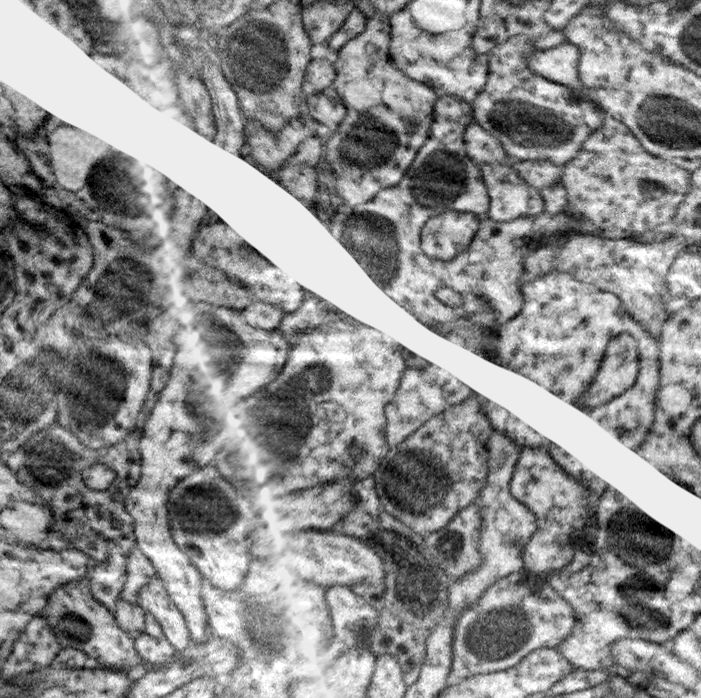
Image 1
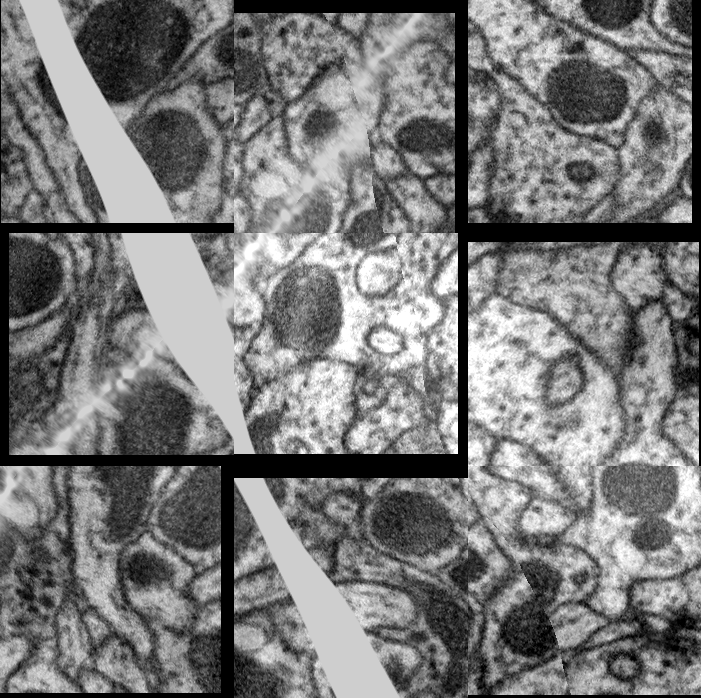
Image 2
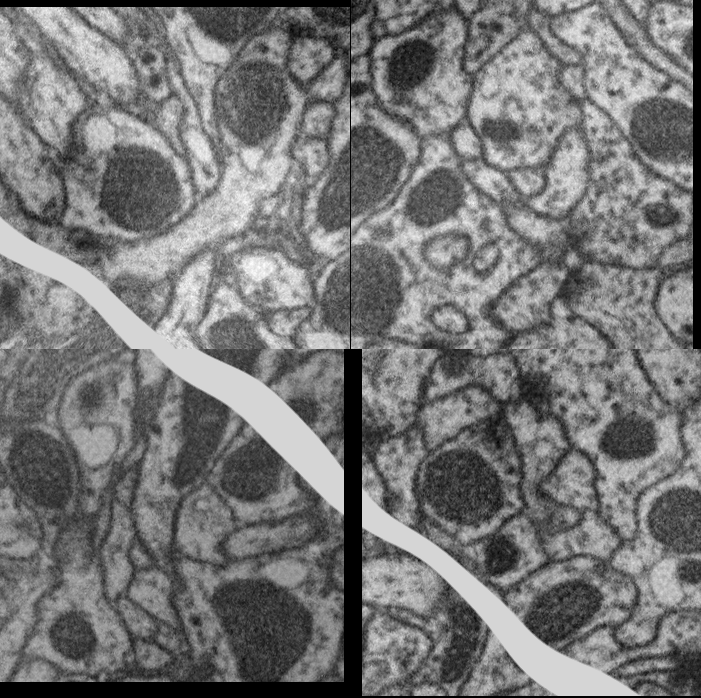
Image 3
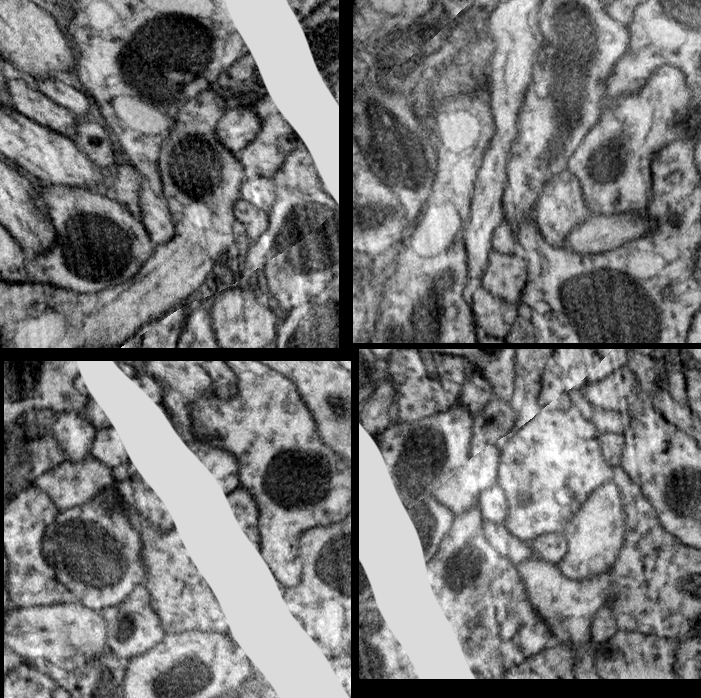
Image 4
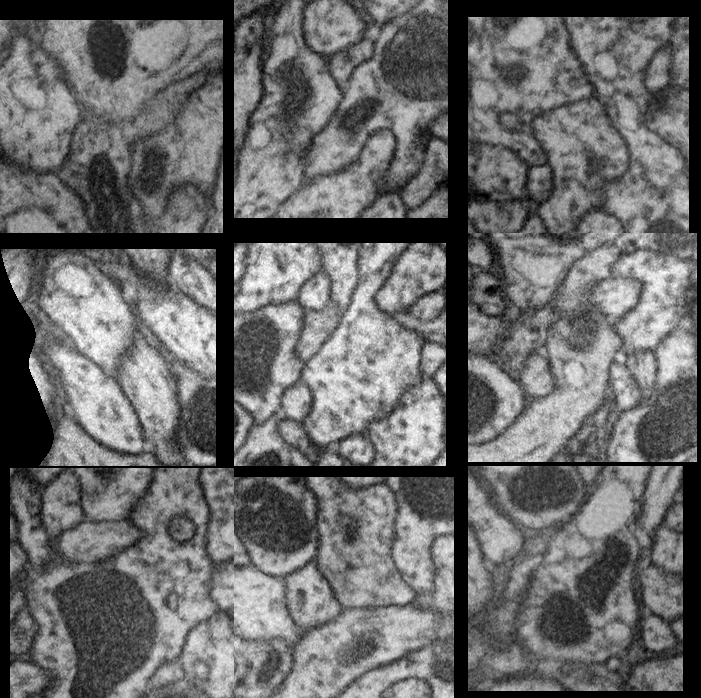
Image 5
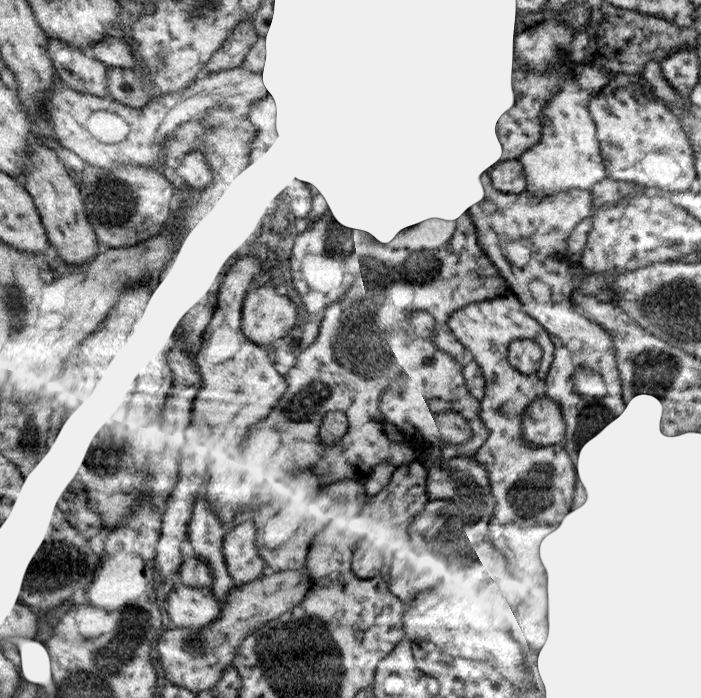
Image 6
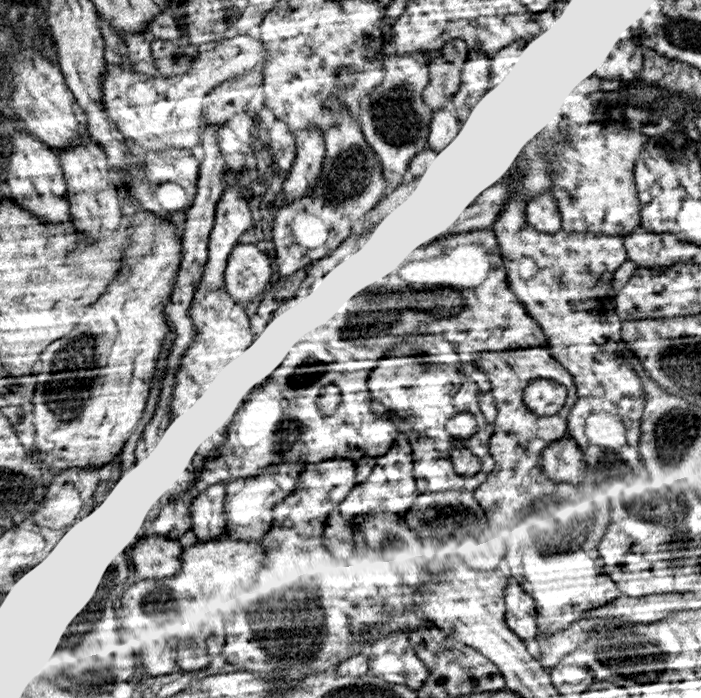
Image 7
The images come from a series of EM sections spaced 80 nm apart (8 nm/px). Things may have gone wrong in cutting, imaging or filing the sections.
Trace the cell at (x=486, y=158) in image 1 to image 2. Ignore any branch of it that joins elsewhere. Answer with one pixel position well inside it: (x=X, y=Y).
(x=388, y=163)

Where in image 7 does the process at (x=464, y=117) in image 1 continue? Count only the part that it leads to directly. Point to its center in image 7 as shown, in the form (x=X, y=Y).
(x=454, y=290)

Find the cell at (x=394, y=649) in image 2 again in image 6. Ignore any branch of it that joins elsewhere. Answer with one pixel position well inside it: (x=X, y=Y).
(x=398, y=683)

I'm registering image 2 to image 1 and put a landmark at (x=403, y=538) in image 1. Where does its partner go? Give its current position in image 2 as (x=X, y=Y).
(x=415, y=573)

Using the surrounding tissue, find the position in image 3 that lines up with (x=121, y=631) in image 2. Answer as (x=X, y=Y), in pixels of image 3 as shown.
(x=167, y=573)

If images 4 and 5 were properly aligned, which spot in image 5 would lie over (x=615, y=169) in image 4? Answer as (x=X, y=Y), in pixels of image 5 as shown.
(x=123, y=475)

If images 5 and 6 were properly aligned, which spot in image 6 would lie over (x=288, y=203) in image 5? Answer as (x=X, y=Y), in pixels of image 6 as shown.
(x=266, y=498)

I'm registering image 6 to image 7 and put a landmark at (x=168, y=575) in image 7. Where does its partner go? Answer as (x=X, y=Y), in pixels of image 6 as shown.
(x=199, y=616)

